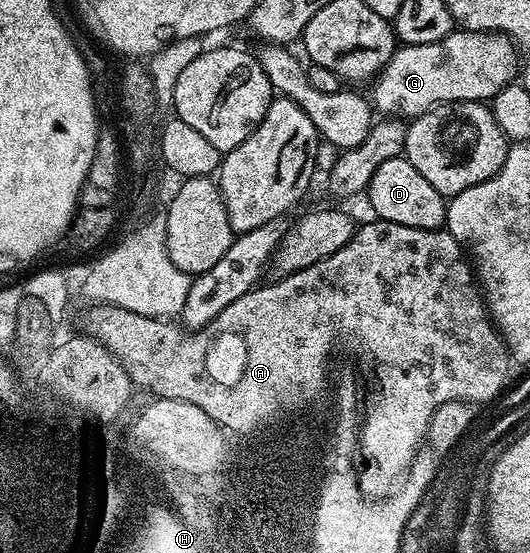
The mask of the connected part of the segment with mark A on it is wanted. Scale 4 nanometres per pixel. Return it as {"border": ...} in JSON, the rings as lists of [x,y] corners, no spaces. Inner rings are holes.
{"border":[[[373,220],[374,222],[366,222],[357,227],[354,231],[354,235],[352,236],[352,240],[348,240],[348,244],[344,244],[344,248],[340,248],[336,252],[332,252],[332,256],[328,256],[324,260],[320,260],[316,264],[312,264],[308,268],[304,268],[303,270],[297,270],[296,272],[292,272],[291,274],[279,277],[277,280],[279,282],[270,282],[267,286],[264,284],[258,284],[254,286],[253,289],[247,291],[246,294],[240,296],[239,299],[232,301],[223,311],[213,318],[210,322],[204,324],[203,327],[200,327],[199,330],[191,329],[189,332],[183,332],[173,321],[163,320],[160,318],[149,318],[148,316],[144,316],[143,314],[137,314],[136,312],[128,312],[124,308],[120,308],[119,306],[104,306],[99,305],[97,307],[98,310],[94,315],[90,318],[90,326],[92,329],[92,337],[99,342],[99,344],[107,350],[107,352],[120,363],[121,366],[126,370],[126,373],[130,375],[131,379],[135,383],[138,382],[142,386],[147,386],[148,389],[151,390],[151,395],[154,398],[171,398],[172,400],[184,400],[185,402],[191,402],[192,404],[196,404],[196,408],[200,408],[204,411],[205,414],[209,416],[211,420],[217,422],[219,426],[225,428],[227,431],[234,426],[234,431],[236,430],[250,430],[254,429],[255,426],[260,426],[262,423],[270,422],[271,418],[277,418],[278,414],[282,414],[282,411],[293,410],[295,406],[299,406],[307,401],[307,399],[312,398],[314,394],[317,394],[318,388],[322,384],[322,373],[325,370],[326,365],[326,354],[329,353],[330,346],[334,346],[334,342],[338,342],[338,334],[342,334],[342,342],[354,342],[354,346],[362,346],[362,350],[370,350],[373,351],[374,358],[377,359],[378,362],[378,376],[381,379],[382,390],[378,390],[378,410],[374,410],[374,414],[370,414],[370,426],[366,426],[366,454],[370,454],[369,460],[364,463],[364,470],[366,470],[366,475],[363,476],[362,480],[360,479],[361,485],[364,487],[365,493],[370,496],[378,496],[383,492],[389,491],[386,490],[389,488],[393,482],[396,482],[398,478],[398,472],[402,470],[404,466],[406,466],[406,462],[408,462],[412,458],[412,449],[414,449],[414,443],[418,442],[418,435],[421,434],[422,428],[426,424],[426,418],[429,418],[430,409],[433,406],[437,406],[438,402],[444,402],[448,398],[454,397],[466,397],[466,398],[486,398],[489,402],[493,403],[495,399],[499,397],[507,389],[508,381],[506,382],[506,377],[510,374],[510,366],[512,367],[512,359],[507,351],[506,343],[502,340],[502,335],[498,333],[489,313],[488,307],[484,301],[483,295],[480,293],[479,283],[476,281],[475,271],[472,269],[471,263],[468,261],[467,251],[463,248],[460,243],[457,242],[456,239],[450,234],[449,230],[443,228],[440,230],[421,230],[420,228],[408,228],[404,224],[392,224],[391,222],[384,222],[381,220]]]}

